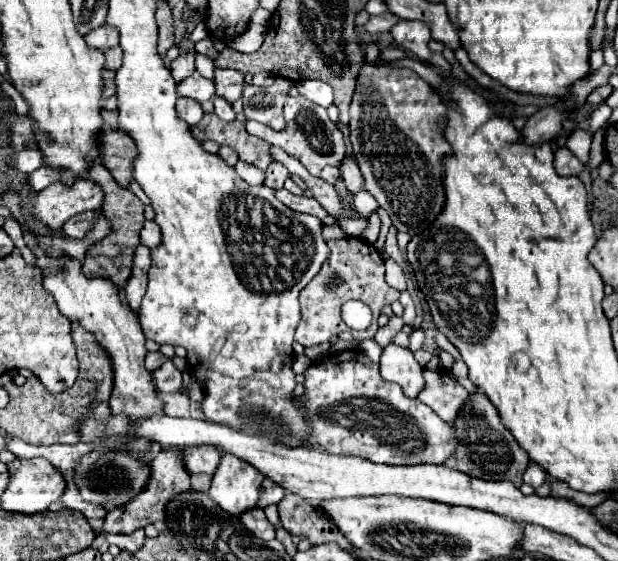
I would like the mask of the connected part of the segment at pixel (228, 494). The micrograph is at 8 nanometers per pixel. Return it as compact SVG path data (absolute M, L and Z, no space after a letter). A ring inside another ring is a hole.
M222 454L222 462L212 476L208 494L228 514L240 514L256 506L258 488L264 480L266 476L262 476L252 464Z

